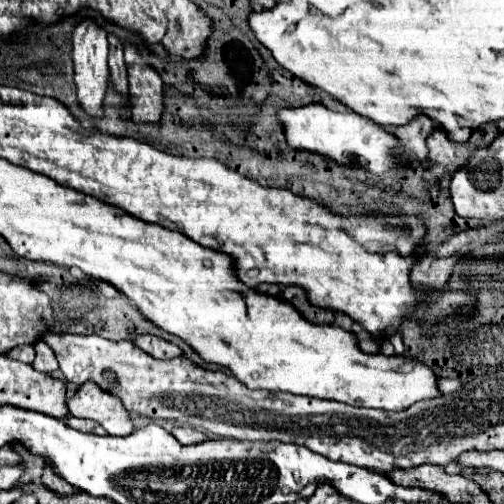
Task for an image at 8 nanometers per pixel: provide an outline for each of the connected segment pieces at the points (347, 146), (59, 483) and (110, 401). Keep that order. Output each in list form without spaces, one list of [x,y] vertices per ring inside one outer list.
[[[313,103],[305,107],[295,107],[295,109],[285,107],[277,115],[285,125],[285,135],[289,145],[295,149],[321,153],[337,161],[341,167],[361,167],[360,160],[364,159],[367,162],[367,171],[371,173],[385,173],[389,169],[399,169],[399,171],[405,169],[399,165],[397,159],[391,157],[391,151],[397,147],[395,135],[387,133],[381,125],[353,111],[335,113],[335,111],[329,111],[321,103]]]
[[[49,465],[45,467],[45,473],[43,473],[43,479],[41,481],[43,481],[45,487],[49,487],[49,491],[53,491],[53,493],[57,493],[61,497],[69,497],[69,495],[75,493],[69,483],[65,483],[59,475],[53,475],[53,469]]]
[[[85,383],[77,389],[69,399],[69,413],[79,419],[97,421],[109,435],[129,435],[135,429],[123,403],[109,395],[109,391],[101,391],[97,383]]]

